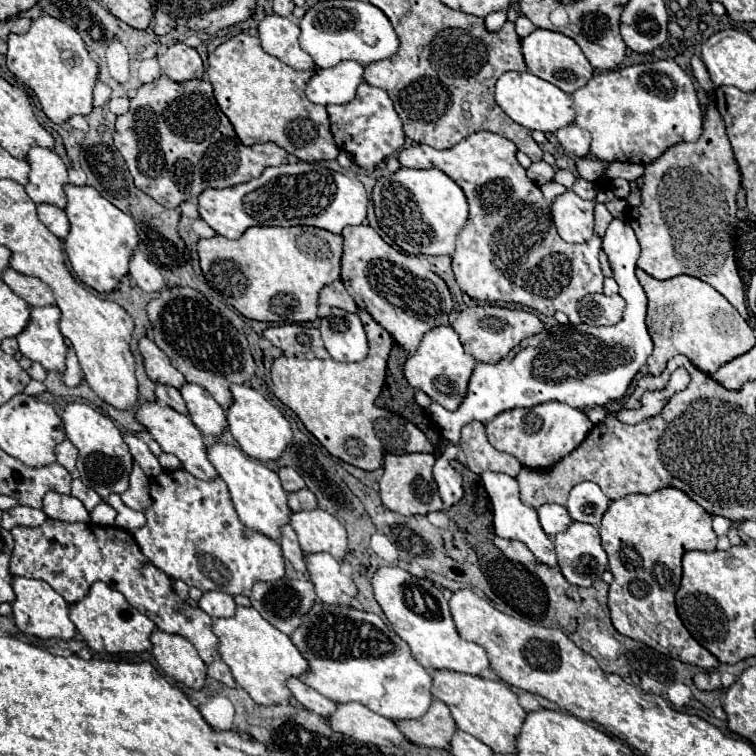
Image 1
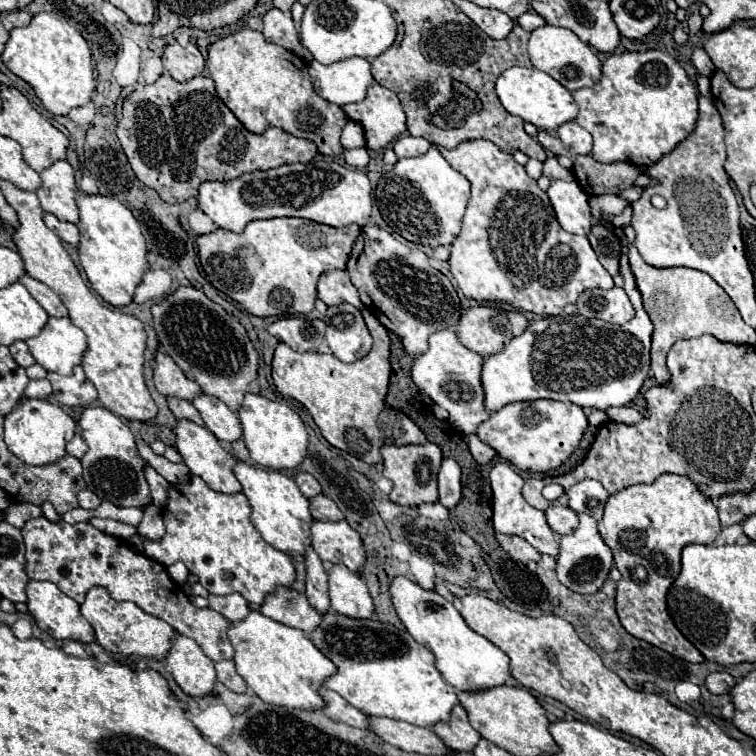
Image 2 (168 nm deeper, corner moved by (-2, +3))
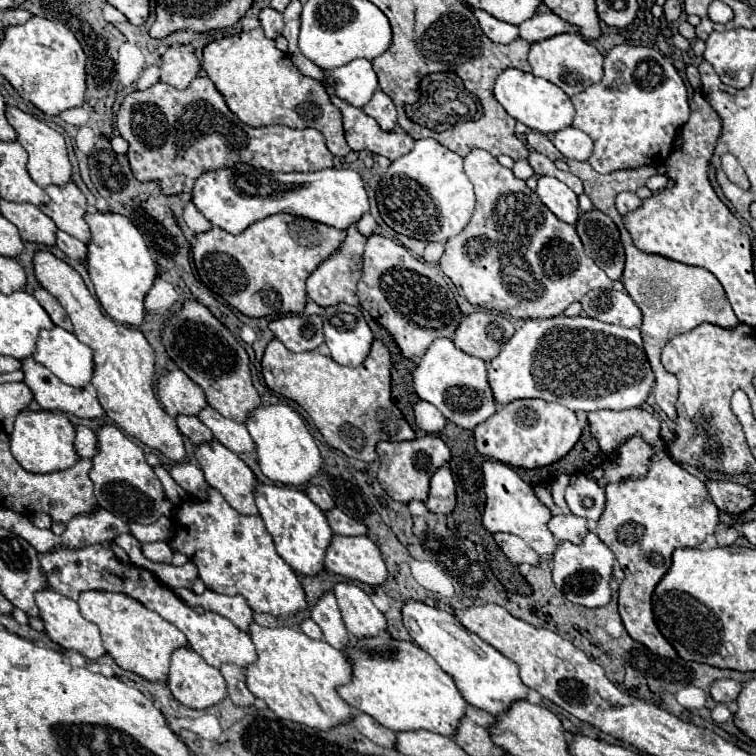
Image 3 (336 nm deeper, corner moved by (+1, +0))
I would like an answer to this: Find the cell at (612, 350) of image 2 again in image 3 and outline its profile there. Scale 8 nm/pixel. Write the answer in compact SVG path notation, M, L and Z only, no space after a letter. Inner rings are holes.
M587 316L527 320L505 348L487 362L487 376L497 404L519 398L559 402L569 410L627 410L641 406L653 386L639 328L595 322Z

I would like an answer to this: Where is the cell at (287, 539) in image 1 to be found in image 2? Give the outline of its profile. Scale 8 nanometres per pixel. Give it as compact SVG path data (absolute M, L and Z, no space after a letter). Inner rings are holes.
M312 547L306 549L306 597L312 601L312 607L324 615L330 611L330 601L328 601L328 575L322 567L320 557L314 553Z

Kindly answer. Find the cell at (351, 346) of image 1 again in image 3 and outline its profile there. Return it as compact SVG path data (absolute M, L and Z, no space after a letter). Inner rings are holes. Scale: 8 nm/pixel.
M339 304L325 310L323 318L325 344L331 350L331 358L343 366L359 366L373 342L373 334L361 314L361 308Z

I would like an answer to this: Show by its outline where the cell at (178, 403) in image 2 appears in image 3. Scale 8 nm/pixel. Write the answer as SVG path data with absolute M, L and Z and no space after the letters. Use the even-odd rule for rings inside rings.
M179 414L179 416L177 416L177 426L179 426L179 432L181 432L183 436L187 436L193 444L203 444L203 442L213 440L211 430L209 430L197 416Z

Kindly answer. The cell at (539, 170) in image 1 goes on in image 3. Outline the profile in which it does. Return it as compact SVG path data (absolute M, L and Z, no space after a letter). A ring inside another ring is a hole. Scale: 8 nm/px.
M517 160L515 166L513 166L513 174L515 174L517 178L521 178L521 180L527 180L527 178L531 178L535 172L533 172L533 168L529 166L527 160Z

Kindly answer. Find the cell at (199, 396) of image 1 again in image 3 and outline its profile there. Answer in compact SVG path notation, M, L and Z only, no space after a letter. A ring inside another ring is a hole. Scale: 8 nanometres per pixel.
M205 406L197 416L213 432L215 440L221 442L223 446L227 446L229 450L233 450L235 454L243 454L243 452L253 452L255 450L255 444L253 444L249 432L247 432L245 424L221 416L211 406Z

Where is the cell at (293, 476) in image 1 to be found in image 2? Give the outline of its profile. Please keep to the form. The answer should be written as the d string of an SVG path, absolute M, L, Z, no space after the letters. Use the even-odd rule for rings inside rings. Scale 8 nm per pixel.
M298 473L298 475L294 475L294 481L296 481L298 489L300 489L308 499L312 499L312 497L316 497L316 495L322 493L320 483L318 483L312 475L308 475L308 473Z

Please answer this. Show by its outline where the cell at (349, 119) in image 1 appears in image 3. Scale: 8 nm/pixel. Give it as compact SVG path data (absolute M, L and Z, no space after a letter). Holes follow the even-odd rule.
M377 90L373 94L371 102L363 108L363 112L367 116L375 118L381 130L385 130L385 132L397 130L397 110L395 110L395 104L383 90Z

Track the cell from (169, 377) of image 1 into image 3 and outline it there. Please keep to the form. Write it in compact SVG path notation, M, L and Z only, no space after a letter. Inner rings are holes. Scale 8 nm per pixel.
M171 368L157 382L157 394L167 414L193 414L197 416L201 408L207 406L203 390L191 382L179 368Z

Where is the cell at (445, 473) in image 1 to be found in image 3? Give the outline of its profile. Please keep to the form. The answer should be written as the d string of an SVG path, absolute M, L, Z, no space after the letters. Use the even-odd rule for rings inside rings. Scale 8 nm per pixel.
M447 466L439 468L431 478L431 490L425 506L431 512L448 515L456 507L455 482L451 470Z

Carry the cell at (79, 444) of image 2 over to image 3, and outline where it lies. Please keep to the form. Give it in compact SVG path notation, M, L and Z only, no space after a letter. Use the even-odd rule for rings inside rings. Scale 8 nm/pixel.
M75 426L77 430L77 438L75 438L75 452L79 458L91 458L95 454L95 432L87 426Z

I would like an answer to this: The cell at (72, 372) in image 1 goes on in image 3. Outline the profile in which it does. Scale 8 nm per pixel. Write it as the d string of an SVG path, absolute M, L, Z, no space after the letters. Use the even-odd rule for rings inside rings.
M31 358L23 360L23 372L25 384L31 388L33 398L41 404L43 410L59 410L79 418L103 416L103 408L97 402L97 394L91 384L83 388L69 386Z

